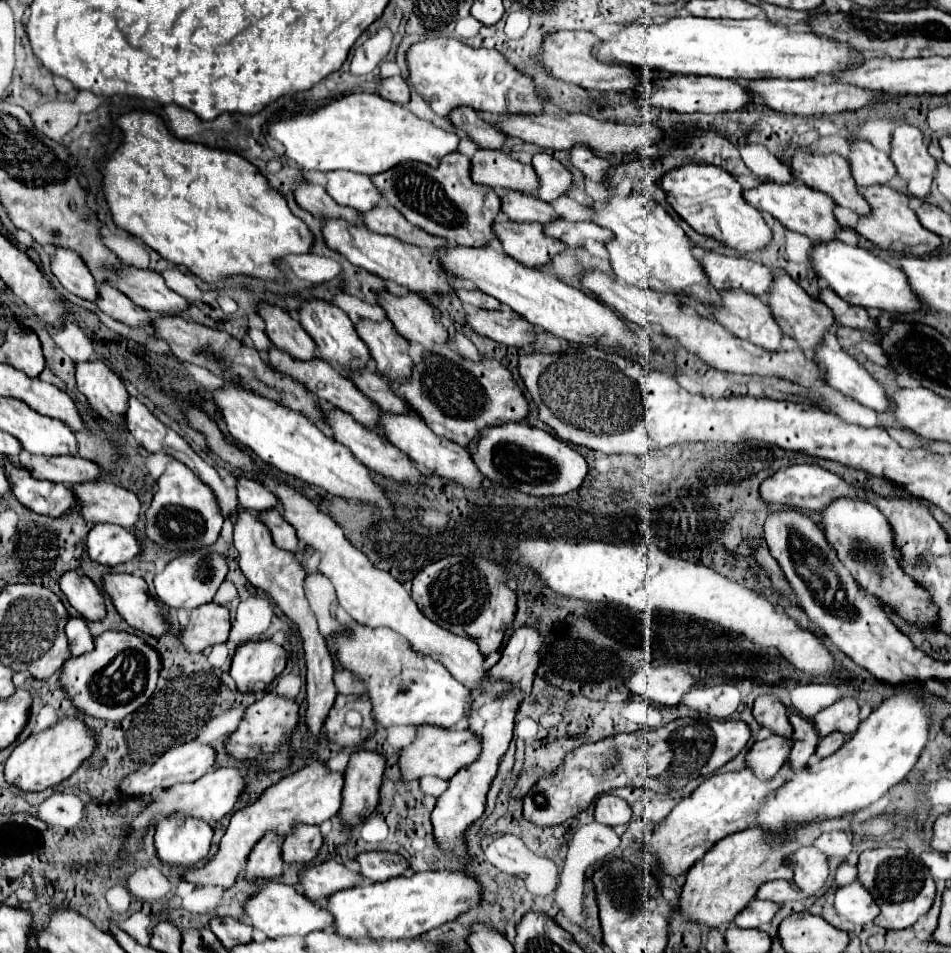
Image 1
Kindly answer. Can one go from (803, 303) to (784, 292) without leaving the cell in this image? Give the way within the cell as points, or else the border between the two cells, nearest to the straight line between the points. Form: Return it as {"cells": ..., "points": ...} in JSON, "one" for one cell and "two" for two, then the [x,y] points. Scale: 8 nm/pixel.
{"cells":"one","points":[[796,296]]}

